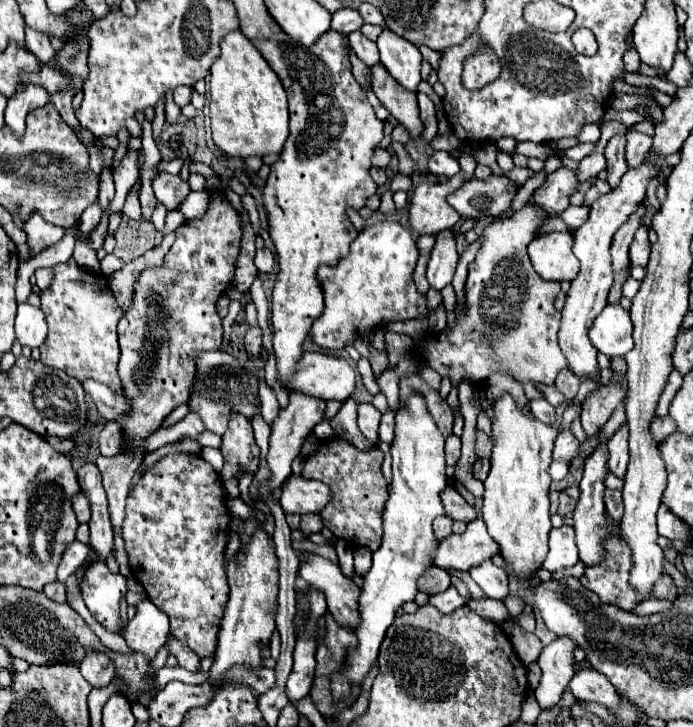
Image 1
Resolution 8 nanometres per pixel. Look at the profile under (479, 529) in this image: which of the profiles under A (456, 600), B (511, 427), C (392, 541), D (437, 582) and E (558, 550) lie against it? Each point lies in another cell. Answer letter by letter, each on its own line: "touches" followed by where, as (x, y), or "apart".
A: apart
B: touches (489, 534)
C: touches (434, 551)
D: touches (439, 567)
E: apart

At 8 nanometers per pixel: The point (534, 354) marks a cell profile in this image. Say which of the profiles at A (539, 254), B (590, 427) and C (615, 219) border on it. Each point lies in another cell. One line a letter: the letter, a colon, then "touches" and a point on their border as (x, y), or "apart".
A: touches (537, 272)
B: apart
C: touches (558, 341)

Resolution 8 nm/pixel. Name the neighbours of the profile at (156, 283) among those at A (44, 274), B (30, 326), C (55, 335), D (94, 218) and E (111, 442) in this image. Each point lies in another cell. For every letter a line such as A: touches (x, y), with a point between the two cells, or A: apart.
A: apart
B: apart
C: touches (120, 352)
D: apart
E: touches (122, 431)

